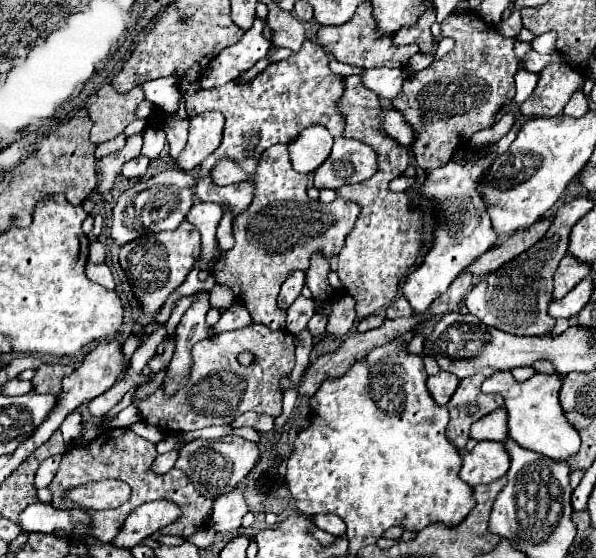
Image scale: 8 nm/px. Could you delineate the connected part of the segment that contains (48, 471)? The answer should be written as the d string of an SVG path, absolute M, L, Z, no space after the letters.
M46 458L46 460L40 464L38 472L36 472L34 488L46 488L46 486L52 482L56 470L58 470L58 458Z

